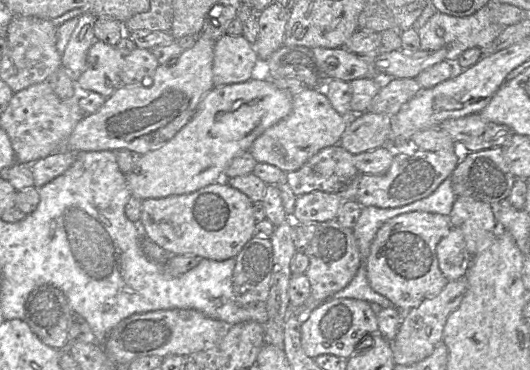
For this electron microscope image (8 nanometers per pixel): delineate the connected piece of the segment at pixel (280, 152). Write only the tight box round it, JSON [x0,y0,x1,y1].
[249,87,349,172]

